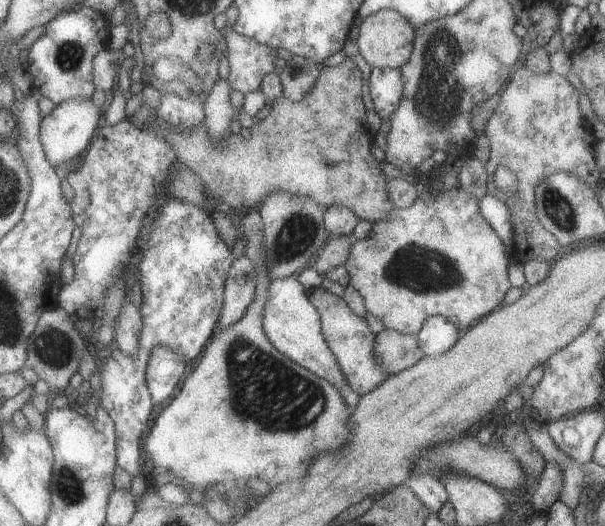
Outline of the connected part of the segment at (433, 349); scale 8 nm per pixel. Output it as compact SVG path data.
M445 316L429 318L418 333L427 356L440 356L449 351L461 337L460 328Z

